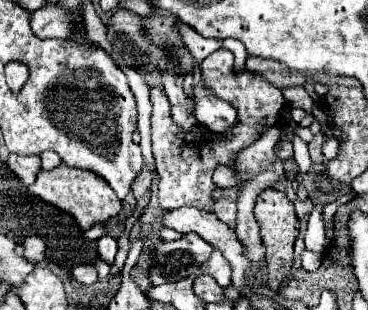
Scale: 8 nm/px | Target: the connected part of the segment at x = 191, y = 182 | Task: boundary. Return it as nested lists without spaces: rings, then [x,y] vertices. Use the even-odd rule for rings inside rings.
[[[218,49],[202,61],[202,79],[218,97],[234,105],[238,111],[238,121],[232,129],[224,133],[212,133],[206,127],[192,127],[190,131],[180,129],[170,115],[170,101],[162,89],[162,85],[148,81],[150,99],[152,99],[152,143],[154,143],[154,159],[158,171],[158,201],[162,209],[178,209],[182,205],[192,205],[202,211],[212,213],[214,205],[214,183],[212,173],[218,165],[232,167],[234,155],[258,141],[270,127],[282,127],[286,121],[286,99],[282,91],[270,85],[260,73],[250,73],[248,69],[236,71],[234,55],[228,49]],[[182,135],[194,135],[196,141],[188,141]]]

